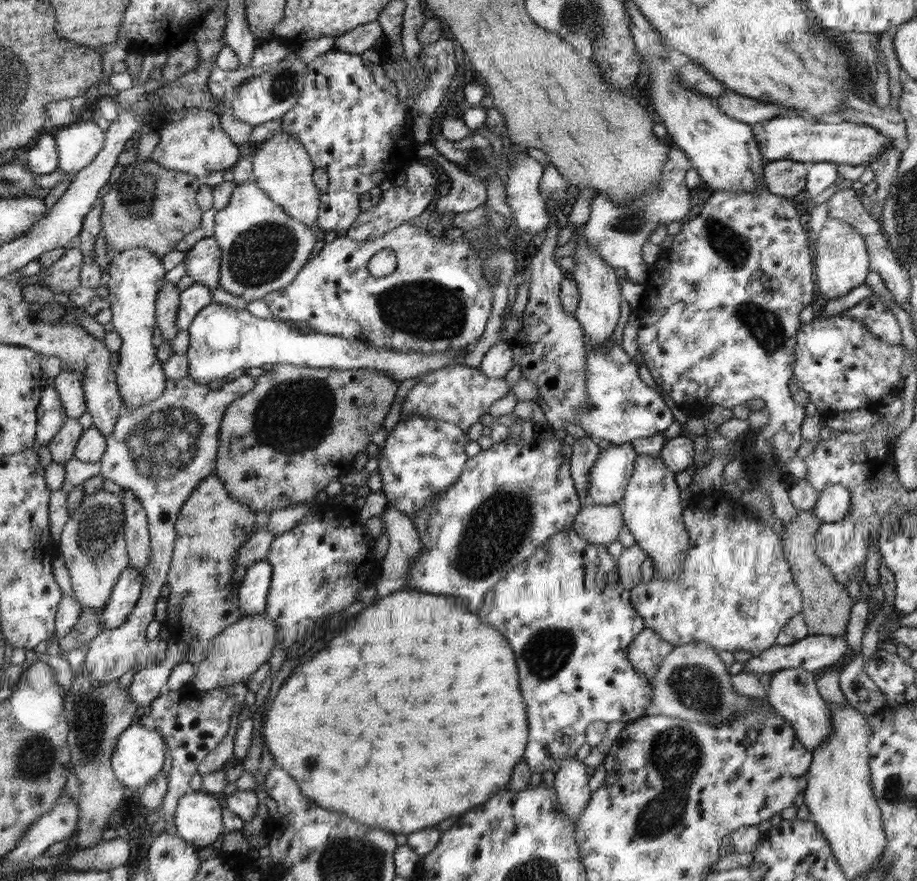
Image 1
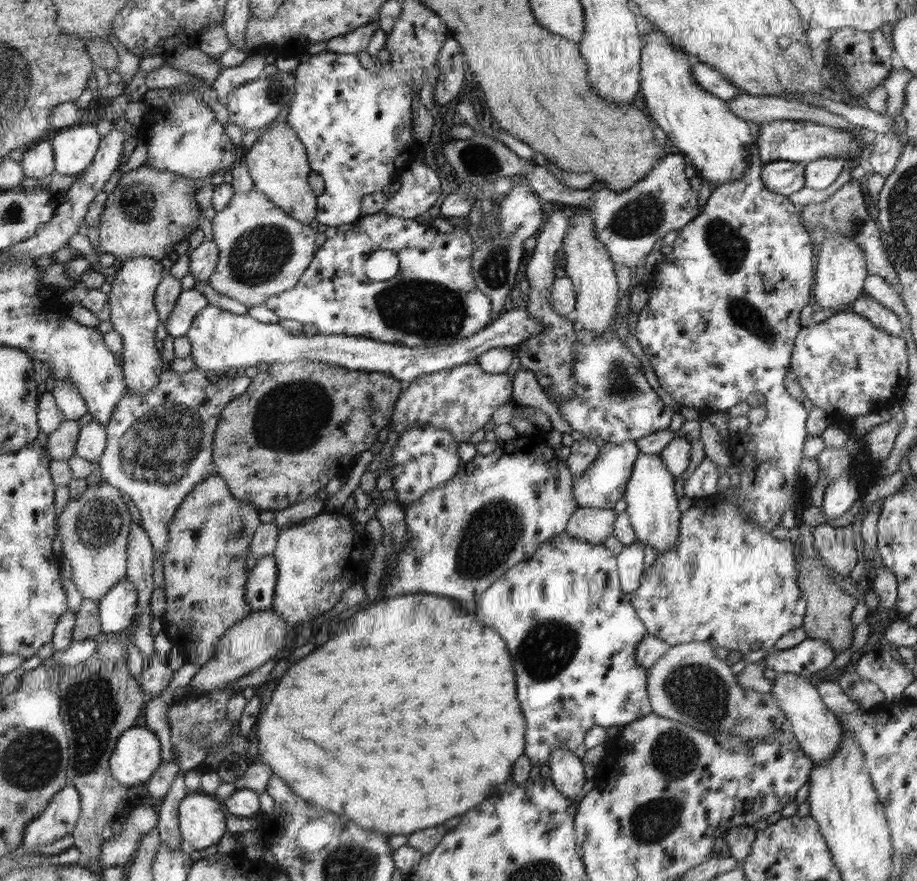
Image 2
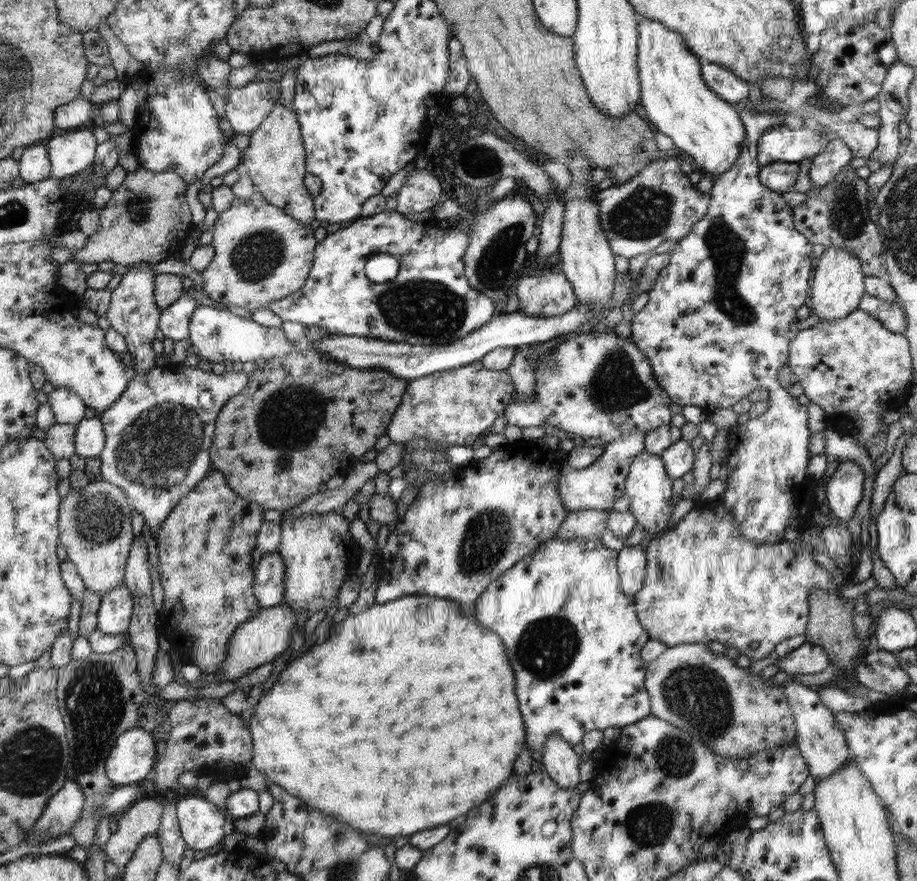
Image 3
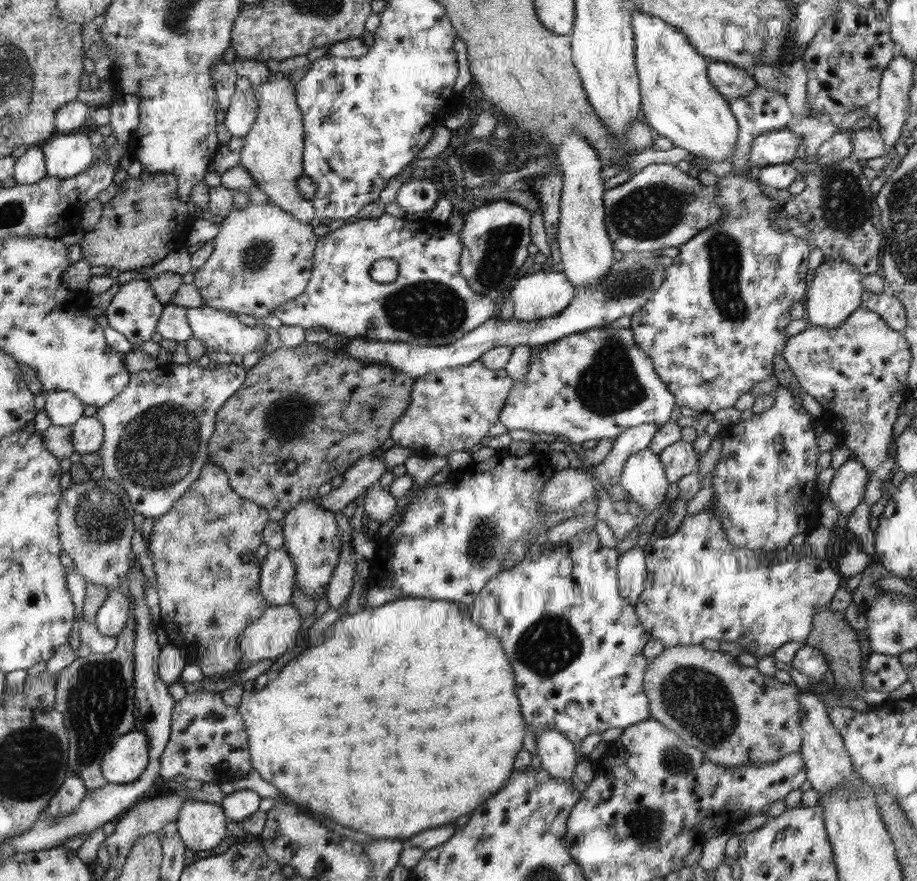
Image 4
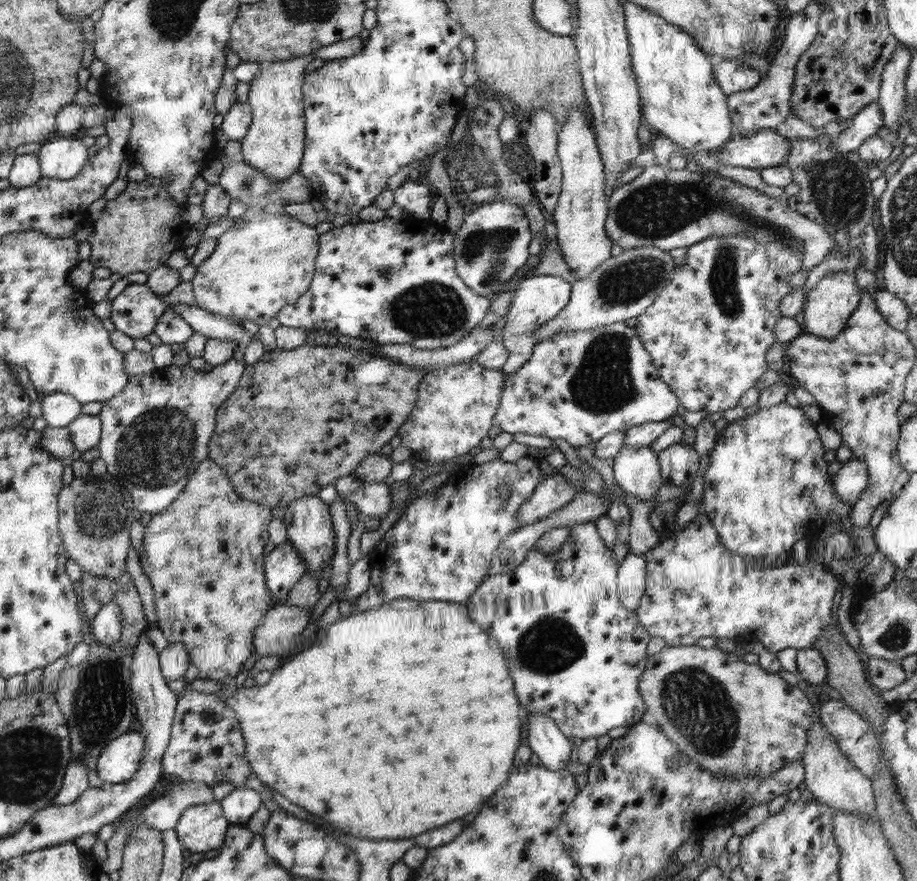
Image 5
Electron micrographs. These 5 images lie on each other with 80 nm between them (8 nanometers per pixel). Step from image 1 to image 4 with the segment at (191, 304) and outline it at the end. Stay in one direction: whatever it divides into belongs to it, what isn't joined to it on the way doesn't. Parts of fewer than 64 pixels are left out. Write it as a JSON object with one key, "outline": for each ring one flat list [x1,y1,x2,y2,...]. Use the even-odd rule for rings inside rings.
{"outline":[[168,303,160,315,160,336,162,339,174,340,176,343,186,343,193,339,190,321,187,319,187,308]]}

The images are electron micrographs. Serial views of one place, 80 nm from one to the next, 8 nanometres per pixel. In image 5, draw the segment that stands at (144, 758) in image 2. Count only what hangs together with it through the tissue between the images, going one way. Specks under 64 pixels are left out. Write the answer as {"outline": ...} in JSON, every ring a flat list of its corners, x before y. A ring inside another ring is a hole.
{"outline":[[128,731,114,738,96,761,96,770,103,782,126,783,140,770,146,747,145,738]]}

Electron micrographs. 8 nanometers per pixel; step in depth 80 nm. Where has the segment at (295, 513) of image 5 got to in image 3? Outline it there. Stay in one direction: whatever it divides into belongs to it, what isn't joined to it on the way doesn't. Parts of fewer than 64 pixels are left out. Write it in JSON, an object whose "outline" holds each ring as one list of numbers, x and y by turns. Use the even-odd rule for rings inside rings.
{"outline":[[328,512,326,514,303,514,295,516,288,522,281,523,282,542,278,548,278,553,284,558,287,575,284,578,286,596,282,606,290,609,292,613,305,615,305,618,314,615,322,609,330,609,336,595,342,588,344,582,353,574,353,570,346,568,346,546,350,548,352,536,348,532,348,522,342,518,340,513]]}

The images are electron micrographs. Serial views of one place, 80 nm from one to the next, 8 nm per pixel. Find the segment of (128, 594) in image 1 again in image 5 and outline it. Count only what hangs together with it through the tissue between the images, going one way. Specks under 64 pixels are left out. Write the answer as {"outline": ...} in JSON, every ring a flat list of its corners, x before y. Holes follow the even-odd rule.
{"outline":[[116,600,102,606,90,624,102,646,115,643,121,637,122,630,120,606,116,604]]}

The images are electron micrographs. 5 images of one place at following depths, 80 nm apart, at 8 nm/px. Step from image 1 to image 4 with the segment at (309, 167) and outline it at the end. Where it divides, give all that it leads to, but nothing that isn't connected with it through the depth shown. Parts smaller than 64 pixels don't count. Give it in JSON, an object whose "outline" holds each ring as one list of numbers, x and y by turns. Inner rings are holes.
{"outline":[[270,72,270,77,256,90,258,110,254,127,244,137,239,152,239,164,246,168,262,192,273,205,292,215,304,224,315,224,315,206,311,200,304,200,299,190,299,178,303,175,303,147,305,146,303,113,299,108,296,84,291,83,291,73]]}

